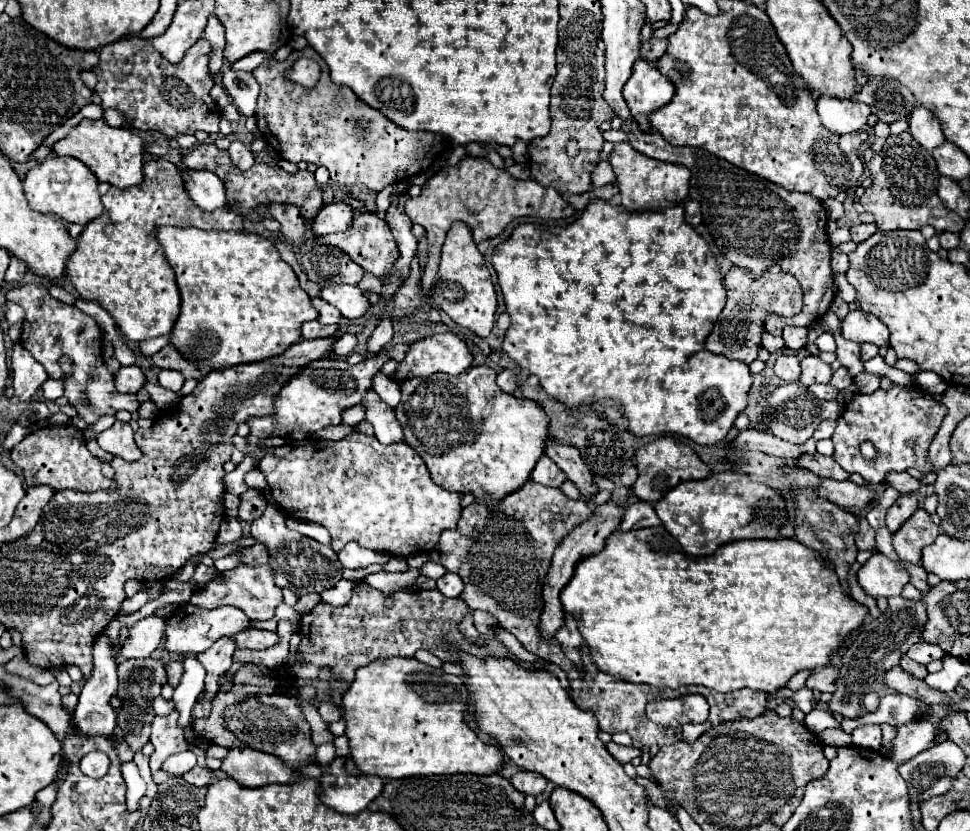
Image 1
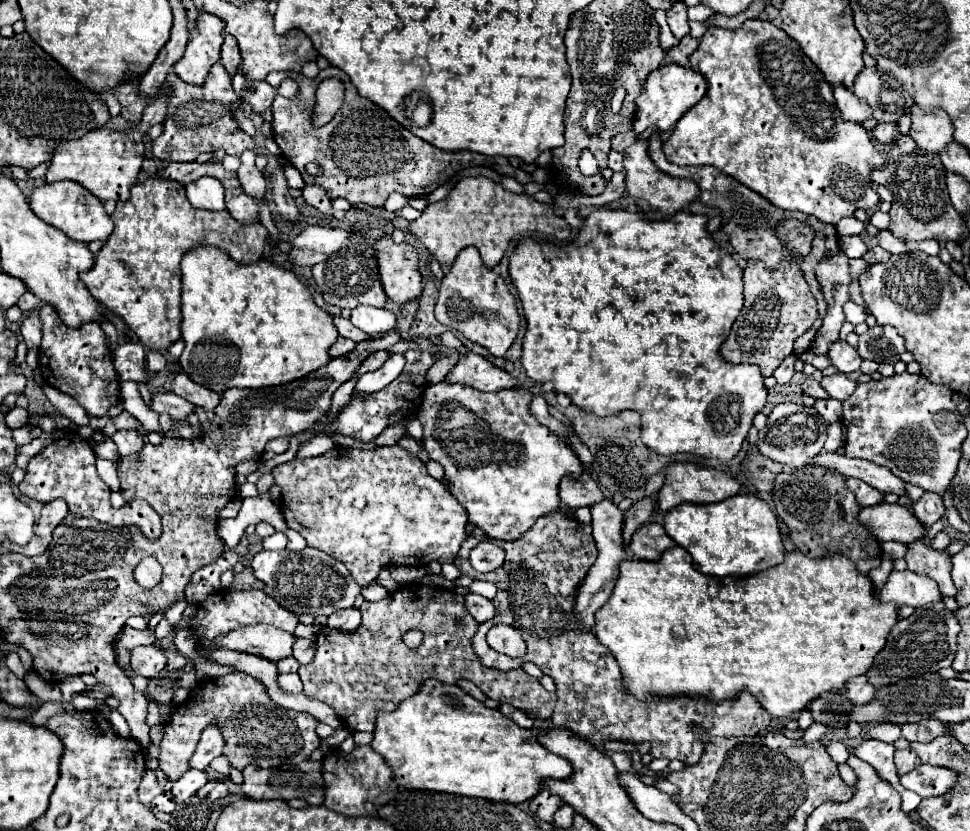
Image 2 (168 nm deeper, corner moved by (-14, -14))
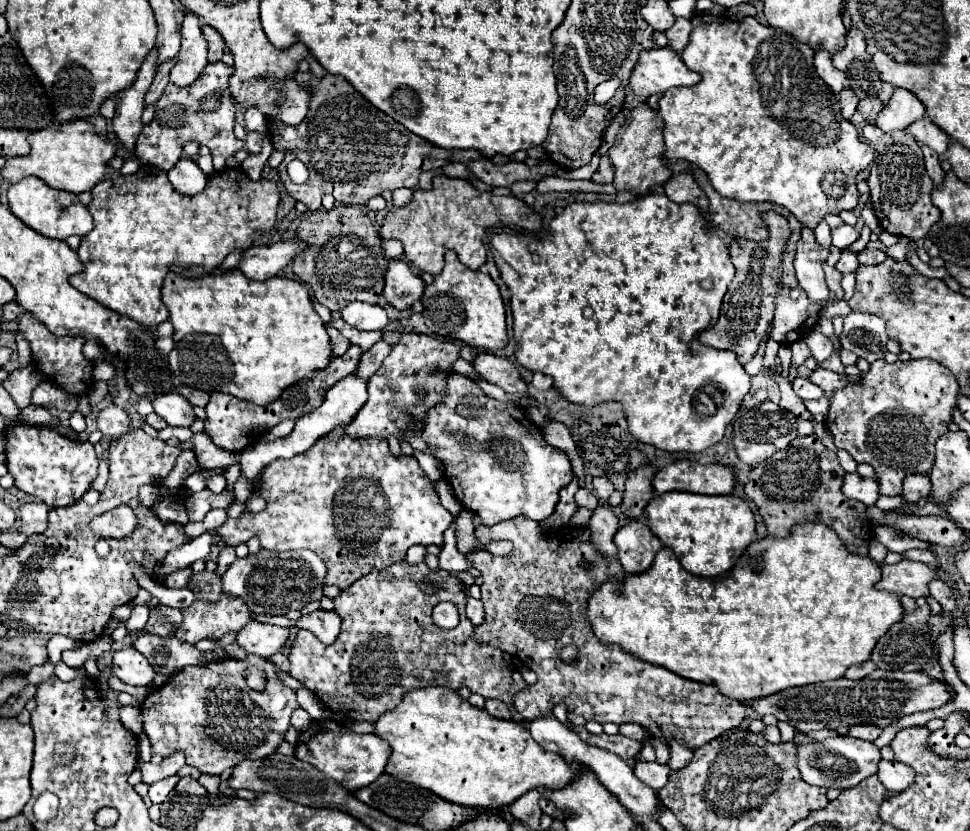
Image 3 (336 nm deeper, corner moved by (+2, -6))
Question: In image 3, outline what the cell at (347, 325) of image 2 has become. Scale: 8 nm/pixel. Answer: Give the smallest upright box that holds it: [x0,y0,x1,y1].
[332,318,384,352]

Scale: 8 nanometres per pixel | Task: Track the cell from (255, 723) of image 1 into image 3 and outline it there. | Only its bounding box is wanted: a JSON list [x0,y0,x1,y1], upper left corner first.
[140,654,296,776]

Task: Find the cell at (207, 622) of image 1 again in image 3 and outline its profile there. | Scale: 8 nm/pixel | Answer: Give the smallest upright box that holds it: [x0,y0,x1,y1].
[236,622,288,658]

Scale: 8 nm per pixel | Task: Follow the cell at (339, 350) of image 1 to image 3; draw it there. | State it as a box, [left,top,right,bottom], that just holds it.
[356,340,392,382]

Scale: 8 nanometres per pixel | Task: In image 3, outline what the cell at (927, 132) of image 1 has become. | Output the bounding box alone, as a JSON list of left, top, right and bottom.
[872,88,924,132]

